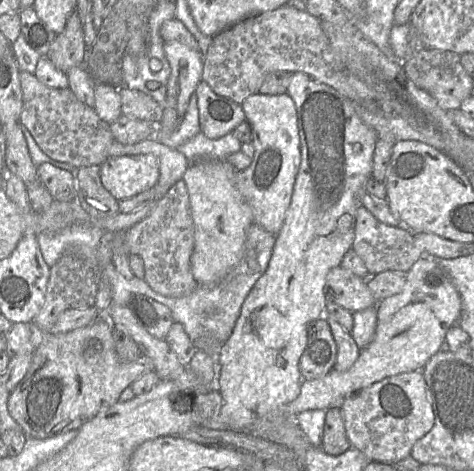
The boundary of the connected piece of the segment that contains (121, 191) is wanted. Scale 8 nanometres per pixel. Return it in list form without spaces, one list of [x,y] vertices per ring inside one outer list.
[[[153,154],[110,157],[100,166],[102,184],[118,201],[152,188],[159,179],[159,161]]]

